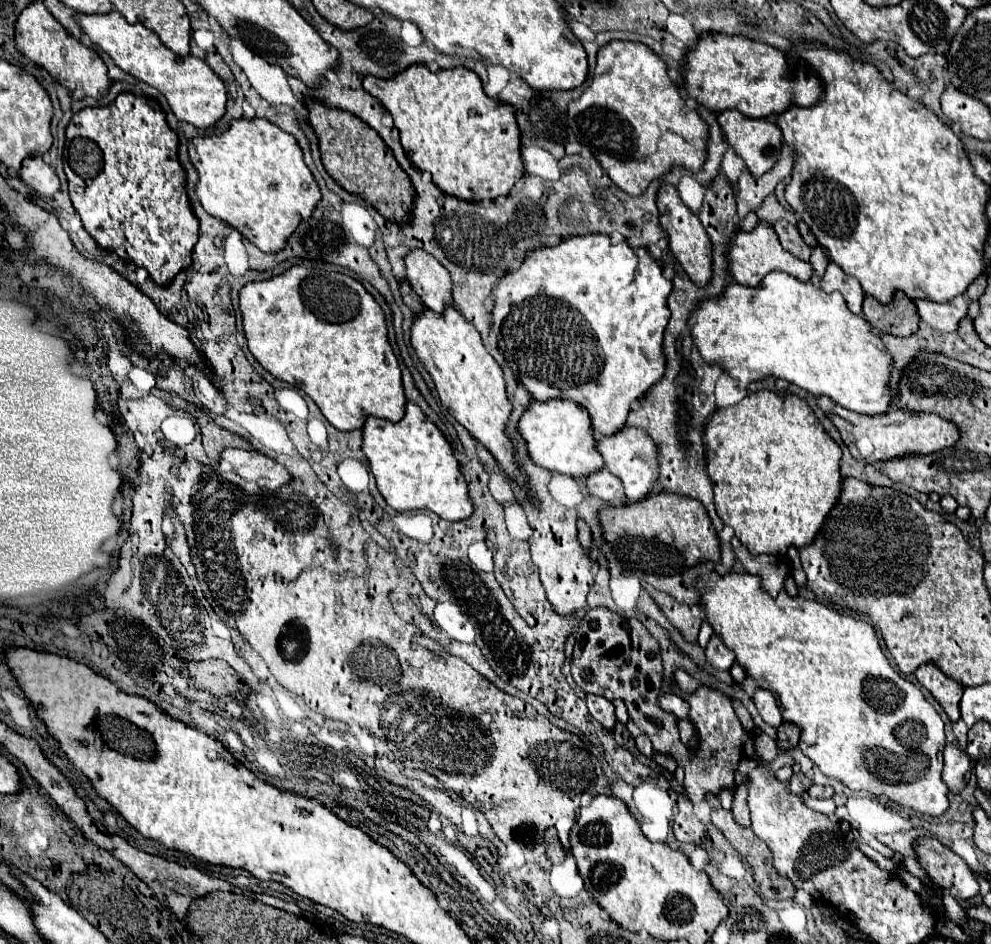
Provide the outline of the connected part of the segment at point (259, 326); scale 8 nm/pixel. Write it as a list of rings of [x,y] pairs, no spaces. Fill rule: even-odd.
[[[296,265],[284,275],[248,283],[240,291],[240,307],[250,353],[276,379],[304,389],[330,425],[340,431],[354,431],[362,429],[366,417],[370,415],[388,421],[400,421],[404,417],[406,395],[402,387],[402,371],[388,343],[386,317],[360,281],[342,273]]]

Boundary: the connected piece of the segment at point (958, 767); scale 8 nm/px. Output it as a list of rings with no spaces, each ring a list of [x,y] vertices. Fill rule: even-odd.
[[[948,743],[944,747],[944,771],[942,777],[952,793],[960,793],[966,783],[970,781],[972,773],[972,763],[966,751],[962,751],[958,745]]]

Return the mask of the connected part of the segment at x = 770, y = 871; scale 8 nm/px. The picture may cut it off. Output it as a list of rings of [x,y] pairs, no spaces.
[[[708,795],[708,803],[710,803],[710,807],[712,807],[712,823],[724,833],[724,837],[736,847],[736,851],[752,865],[752,869],[754,869],[754,879],[756,879],[756,883],[758,883],[758,887],[760,887],[760,895],[762,895],[764,899],[792,899],[792,897],[796,895],[796,887],[794,887],[794,883],[792,883],[790,879],[782,877],[782,875],[776,871],[774,861],[772,861],[772,853],[770,853],[768,845],[766,845],[760,837],[756,837],[752,829],[746,829],[746,827],[736,825],[736,821],[730,817],[730,811],[722,809],[718,797]]]

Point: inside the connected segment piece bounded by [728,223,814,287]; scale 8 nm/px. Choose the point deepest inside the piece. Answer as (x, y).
(752, 255)

